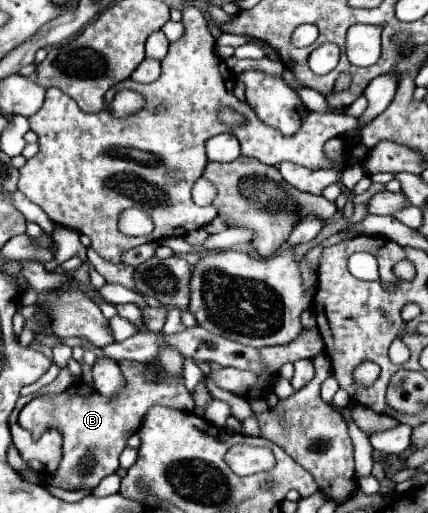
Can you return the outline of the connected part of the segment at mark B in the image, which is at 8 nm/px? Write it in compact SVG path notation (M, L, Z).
M118 360L120 372L124 376L124 386L122 392L114 398L106 398L102 394L98 394L90 384L74 384L72 388L58 392L58 394L44 394L44 396L36 396L32 402L28 402L22 412L20 412L20 426L30 430L32 436L38 436L46 430L58 430L64 436L62 442L62 462L58 466L58 470L46 478L46 482L50 486L60 486L64 490L94 490L100 480L108 474L114 474L118 468L118 456L120 452L126 448L128 438L138 432L146 412L160 404L160 406L168 406L168 408L176 408L176 410L192 410L194 402L190 392L184 386L184 378L182 376L170 376L164 374L162 380L150 380L148 376L148 368L158 366L158 360L152 362L134 362L134 360Z

